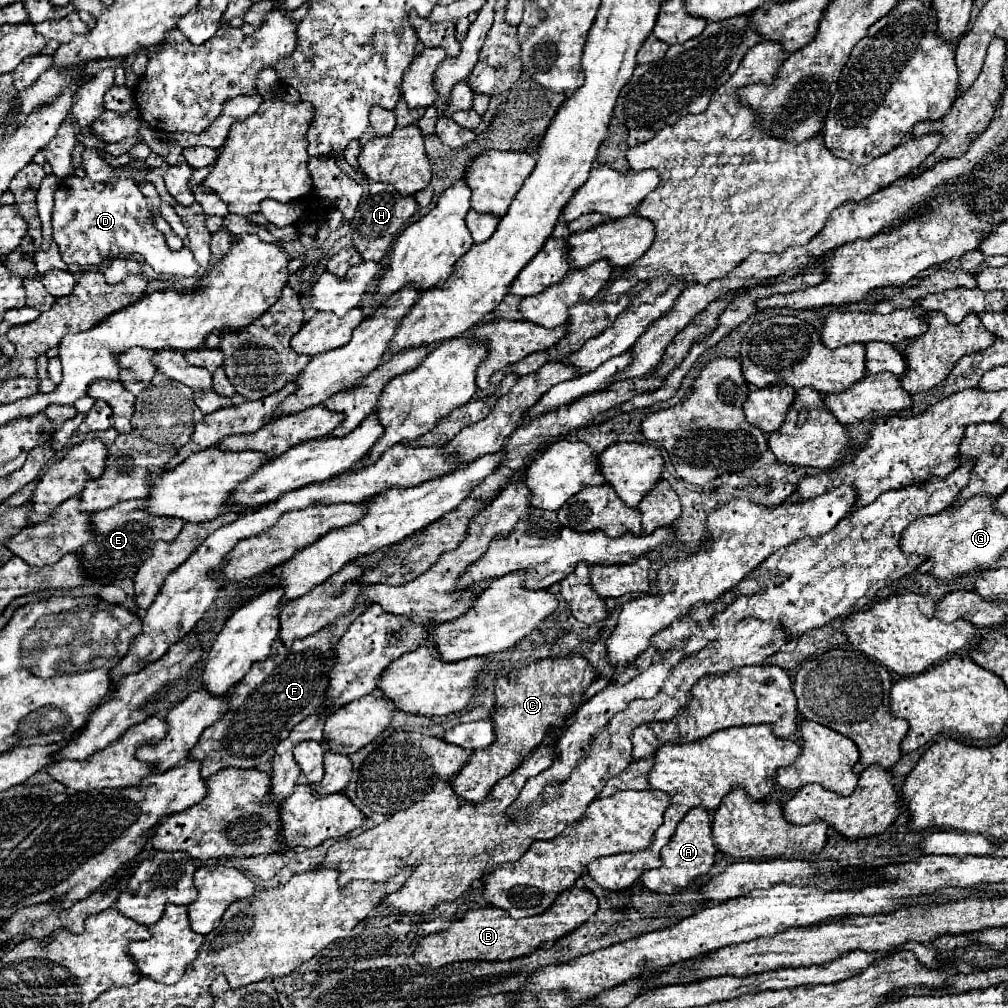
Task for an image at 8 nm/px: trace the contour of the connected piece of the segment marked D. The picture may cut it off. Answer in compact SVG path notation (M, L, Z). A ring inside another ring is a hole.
M88 177L62 179L54 193L52 239L58 243L62 259L68 265L78 263L86 267L100 265L108 257L140 255L156 273L164 275L192 277L200 267L186 247L180 251L168 249L164 235L154 229L146 197L132 181L118 179L110 181L110 185L102 185L92 183Z

